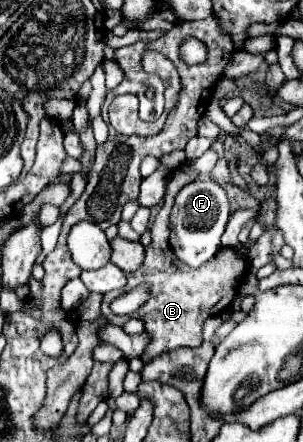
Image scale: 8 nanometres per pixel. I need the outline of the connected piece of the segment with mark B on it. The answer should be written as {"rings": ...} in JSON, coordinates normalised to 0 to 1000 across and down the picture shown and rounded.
{"rings":[[[587,380],[568,389],[561,416],[554,416],[554,430],[541,443],[541,462],[495,520],[502,552],[482,561],[475,597],[449,615],[422,620],[422,643],[416,643],[422,656],[442,647],[462,647],[462,643],[495,643],[495,674],[462,692],[462,706],[449,710],[462,724],[475,724],[482,751],[502,756],[502,774],[488,778],[482,796],[469,801],[469,819],[495,819],[508,805],[521,805],[548,792],[574,792],[594,783],[640,787],[640,783],[667,778],[667,738],[673,738],[680,719],[719,715],[739,701],[752,701],[759,683],[785,665],[792,633],[818,611],[812,588],[785,588],[772,579],[766,561],[719,566],[719,575],[660,606],[627,606],[627,602],[587,593],[587,584],[574,579],[574,570],[554,552],[561,475],[574,466],[574,448],[594,434],[594,425],[614,421],[620,412],[634,412],[640,403],[647,403],[647,394],[627,394],[607,380]]]}

